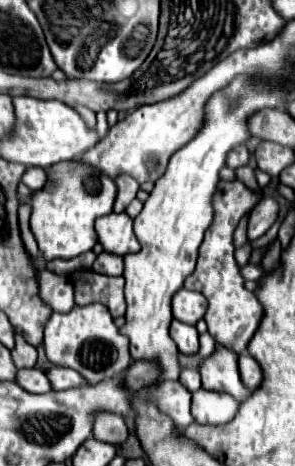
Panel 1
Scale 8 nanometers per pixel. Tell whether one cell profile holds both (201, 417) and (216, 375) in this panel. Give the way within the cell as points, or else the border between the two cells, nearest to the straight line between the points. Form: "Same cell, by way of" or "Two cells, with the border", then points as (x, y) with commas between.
Two cells, with the border (202, 388), (209, 391), (214, 391), (218, 394), (230, 395), (230, 398), (235, 398), (238, 401), (239, 405)

